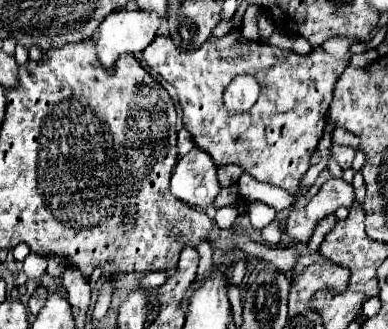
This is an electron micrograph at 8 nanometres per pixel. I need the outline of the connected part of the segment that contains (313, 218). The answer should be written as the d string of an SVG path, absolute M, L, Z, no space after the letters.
M329 179L319 193L301 209L293 209L287 219L287 233L299 243L307 243L313 235L317 223L335 213L339 207L351 207L355 201L353 187L343 179Z

